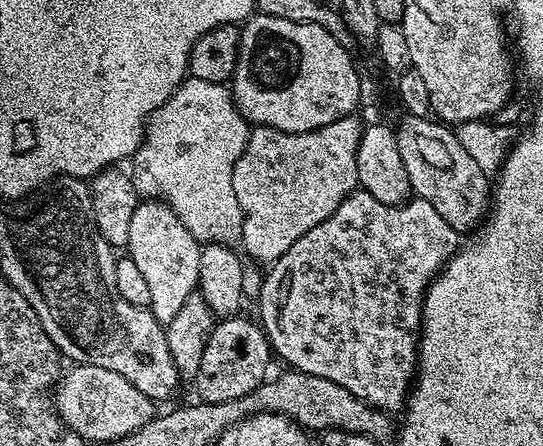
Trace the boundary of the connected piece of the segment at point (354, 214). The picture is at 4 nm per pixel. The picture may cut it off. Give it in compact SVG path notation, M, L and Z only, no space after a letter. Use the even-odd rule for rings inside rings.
M361 190L351 192L340 202L340 206L336 206L331 216L324 218L324 222L312 226L312 230L296 238L296 242L292 242L292 246L288 246L288 250L284 250L281 258L269 265L268 271L263 275L262 289L256 301L259 316L257 319L260 321L262 331L266 333L266 341L270 344L273 355L277 359L279 356L284 362L283 365L291 369L316 375L319 378L328 378L329 381L336 382L337 385L348 390L349 394L354 394L366 404L394 414L394 411L397 408L399 411L406 402L412 381L416 376L416 359L422 326L422 297L426 295L426 290L434 281L434 277L454 255L459 244L459 233L450 228L448 222L444 222L444 218L440 218L440 214L436 214L436 210L432 210L428 202L411 198L401 204L385 204L376 202L376 198L372 198L372 194L367 192Z

